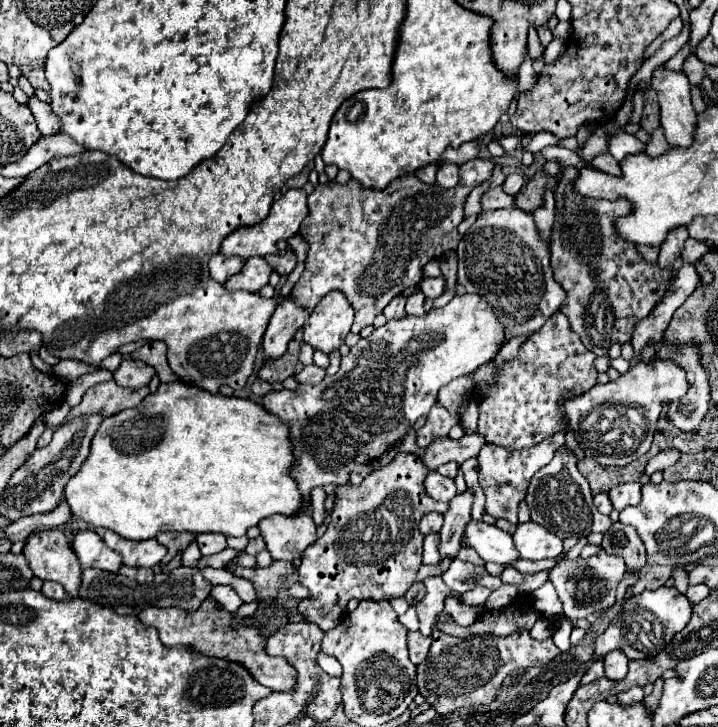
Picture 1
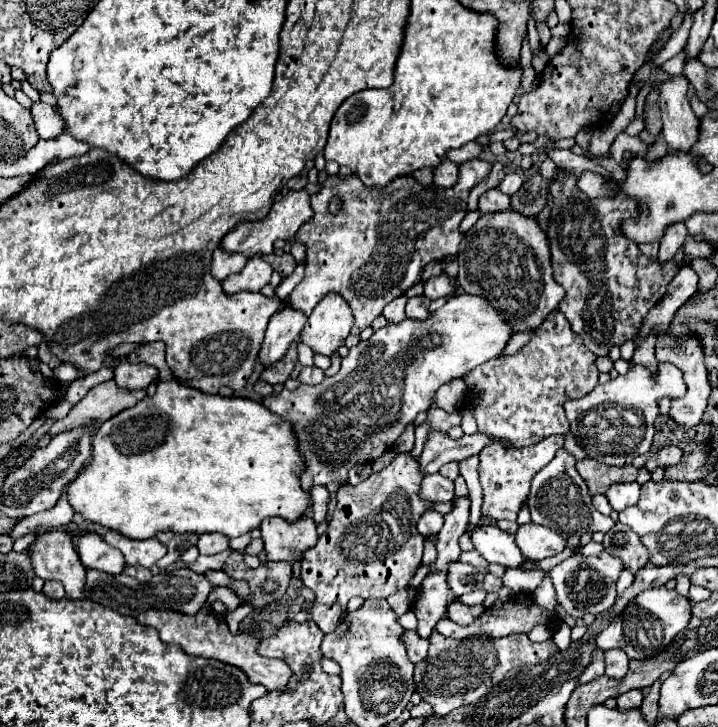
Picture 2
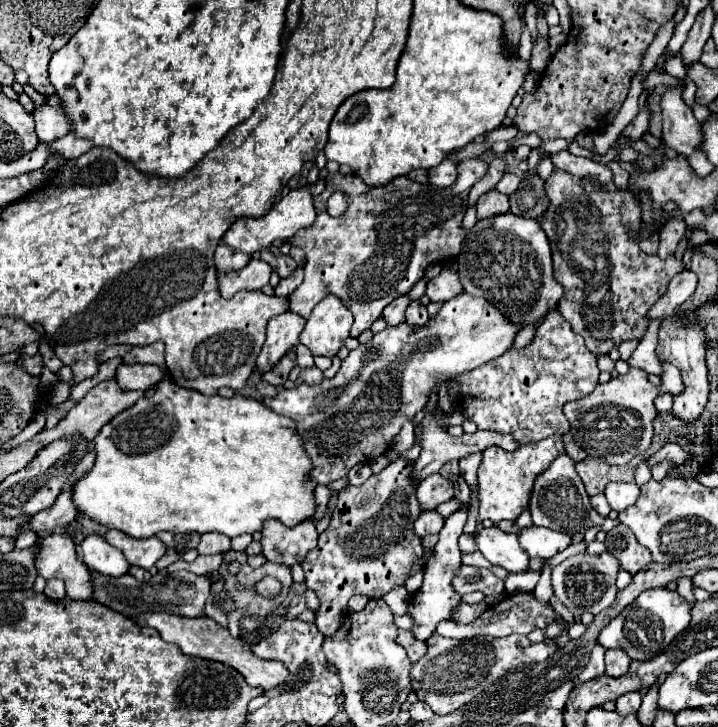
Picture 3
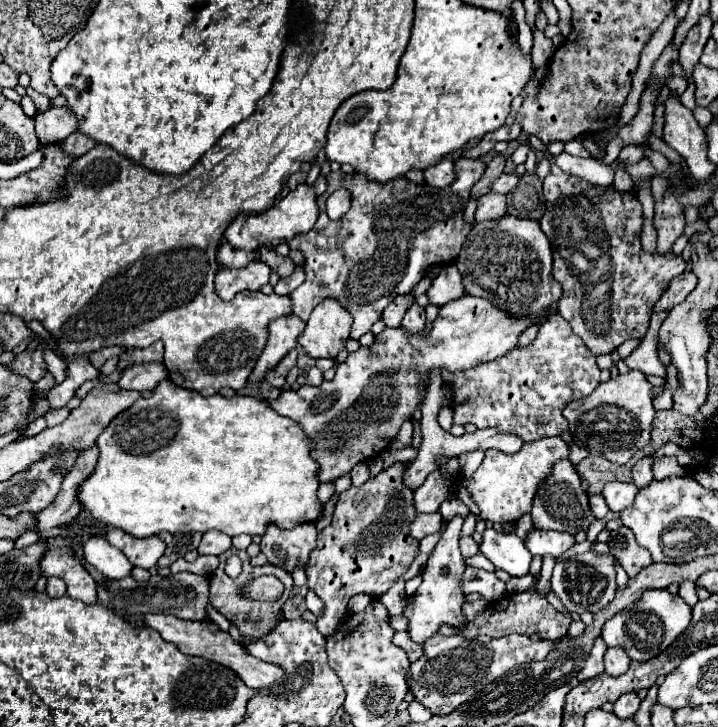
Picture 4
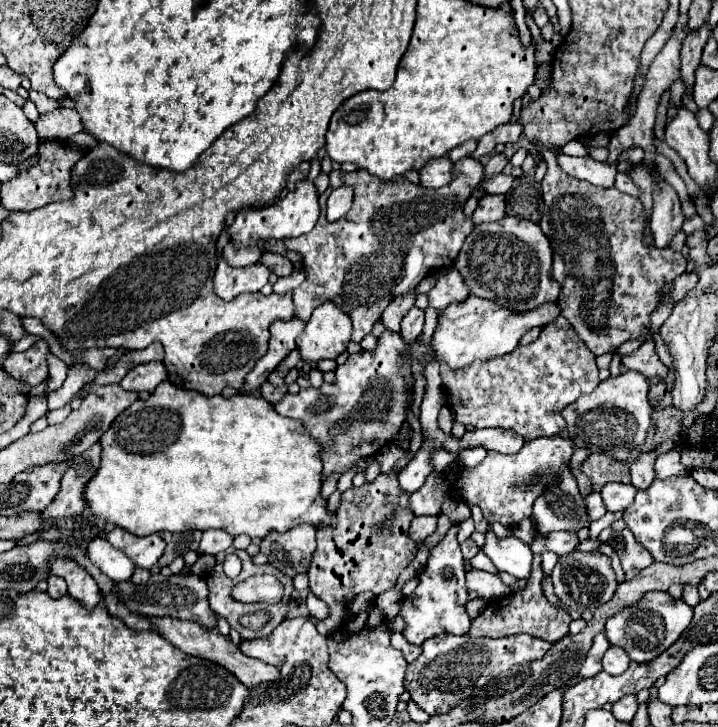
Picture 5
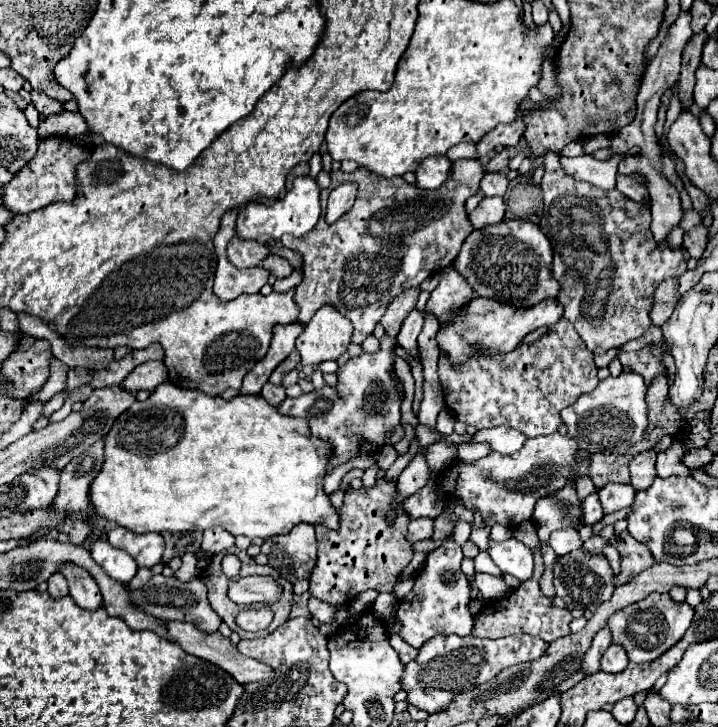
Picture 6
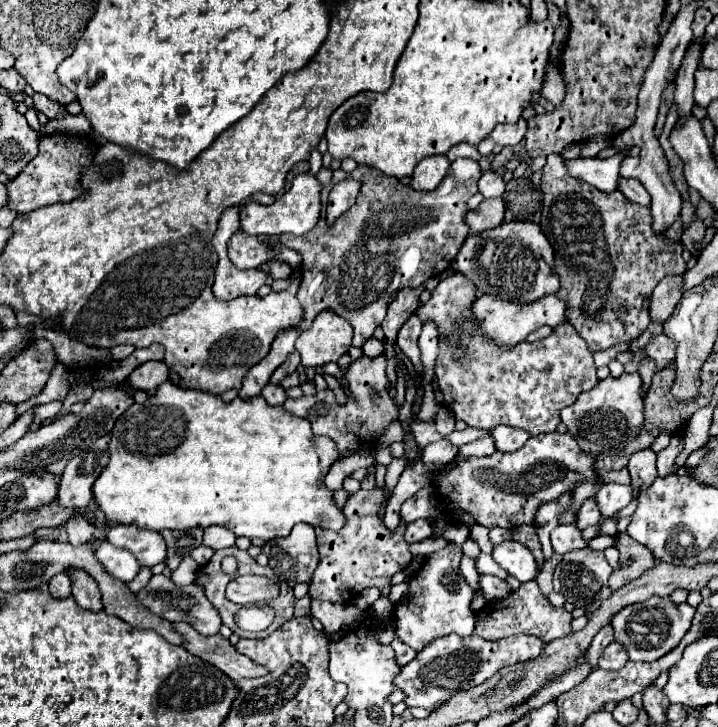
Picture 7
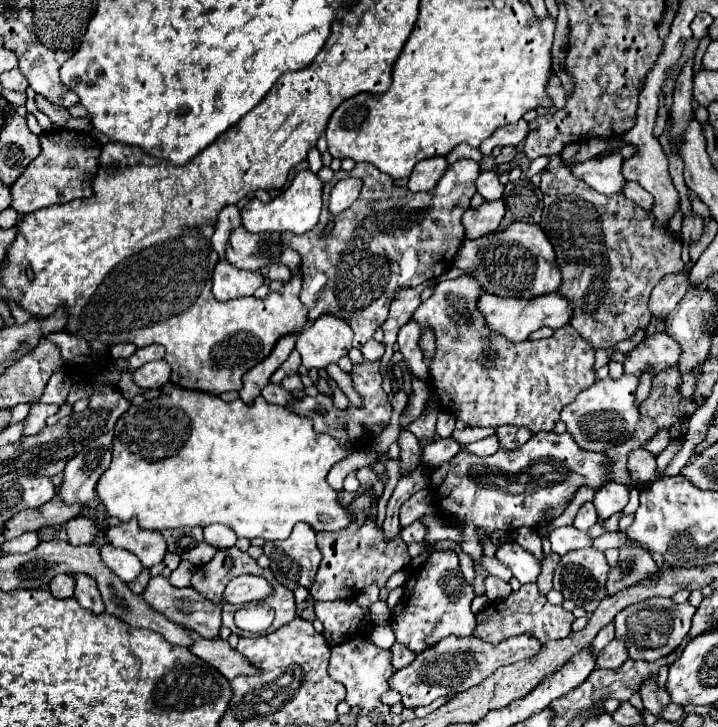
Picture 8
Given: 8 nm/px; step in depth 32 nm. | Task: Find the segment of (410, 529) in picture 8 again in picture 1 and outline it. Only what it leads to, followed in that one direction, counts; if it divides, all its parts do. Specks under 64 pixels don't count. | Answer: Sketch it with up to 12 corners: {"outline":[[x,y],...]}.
{"outline":[[426,514],[420,520],[420,532],[440,532],[442,514]]}

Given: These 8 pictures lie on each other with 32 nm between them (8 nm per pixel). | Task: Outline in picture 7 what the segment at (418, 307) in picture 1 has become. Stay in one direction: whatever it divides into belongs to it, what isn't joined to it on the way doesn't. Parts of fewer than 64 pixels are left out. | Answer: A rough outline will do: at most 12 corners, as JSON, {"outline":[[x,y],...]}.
{"outline":[[416,314],[400,328],[396,344],[418,370],[422,320]]}

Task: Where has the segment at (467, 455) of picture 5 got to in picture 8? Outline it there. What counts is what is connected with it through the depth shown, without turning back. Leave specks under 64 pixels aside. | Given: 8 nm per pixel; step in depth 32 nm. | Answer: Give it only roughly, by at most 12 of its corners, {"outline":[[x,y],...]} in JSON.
{"outline":[[496,436],[462,446],[476,456],[494,454],[498,446]]}

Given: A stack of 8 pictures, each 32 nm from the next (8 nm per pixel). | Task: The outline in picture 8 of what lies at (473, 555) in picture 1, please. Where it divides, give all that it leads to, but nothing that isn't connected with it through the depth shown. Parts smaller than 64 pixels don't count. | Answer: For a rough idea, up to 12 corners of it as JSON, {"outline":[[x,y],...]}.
{"outline":[[482,556],[480,566],[498,578],[512,578],[508,568],[502,568],[496,558]]}

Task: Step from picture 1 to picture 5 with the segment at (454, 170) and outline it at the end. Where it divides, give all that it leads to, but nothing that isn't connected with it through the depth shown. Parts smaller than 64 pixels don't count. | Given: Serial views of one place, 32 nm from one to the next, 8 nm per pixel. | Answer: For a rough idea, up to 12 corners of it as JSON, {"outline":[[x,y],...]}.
{"outline":[[442,156],[420,170],[420,184],[442,188],[452,182],[452,162]]}

